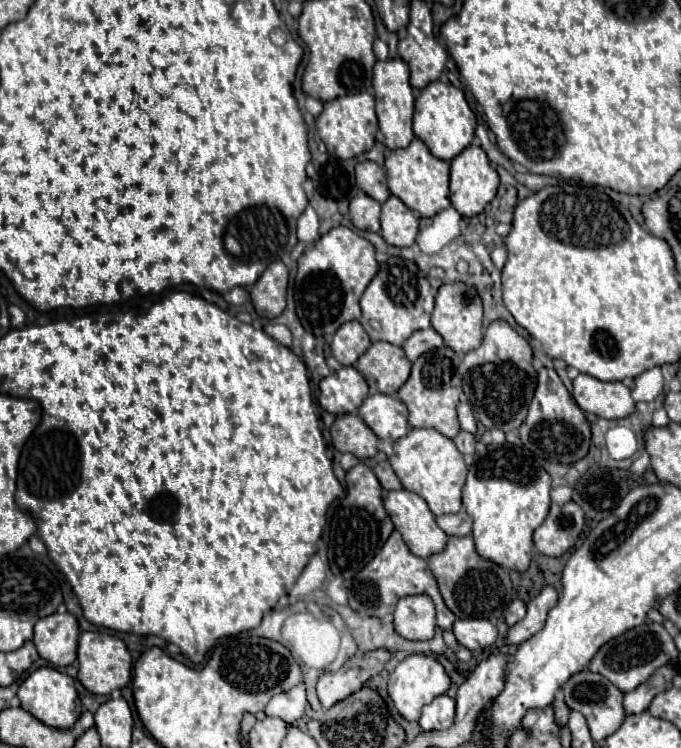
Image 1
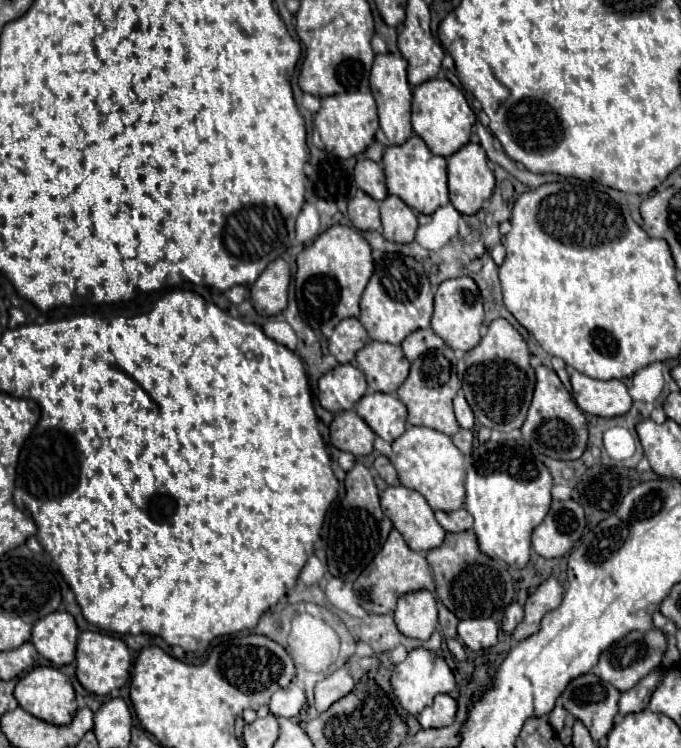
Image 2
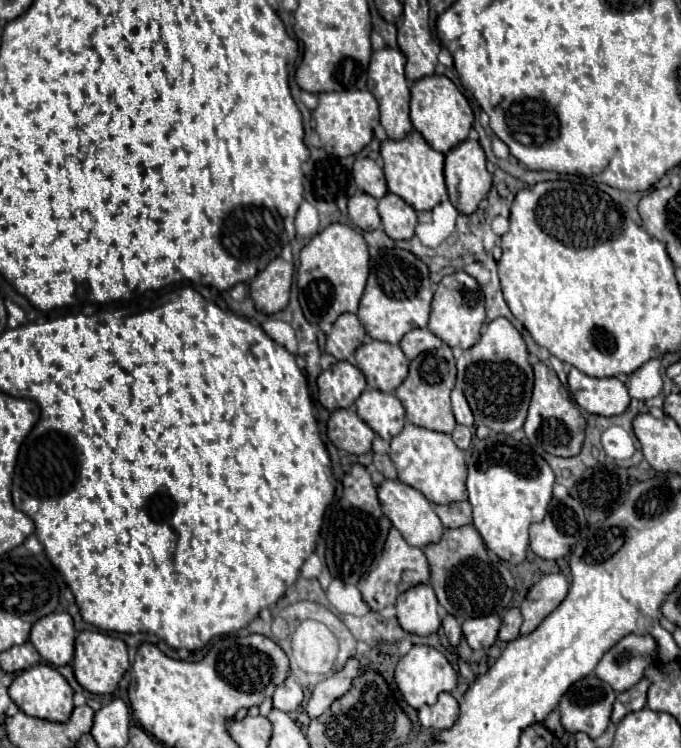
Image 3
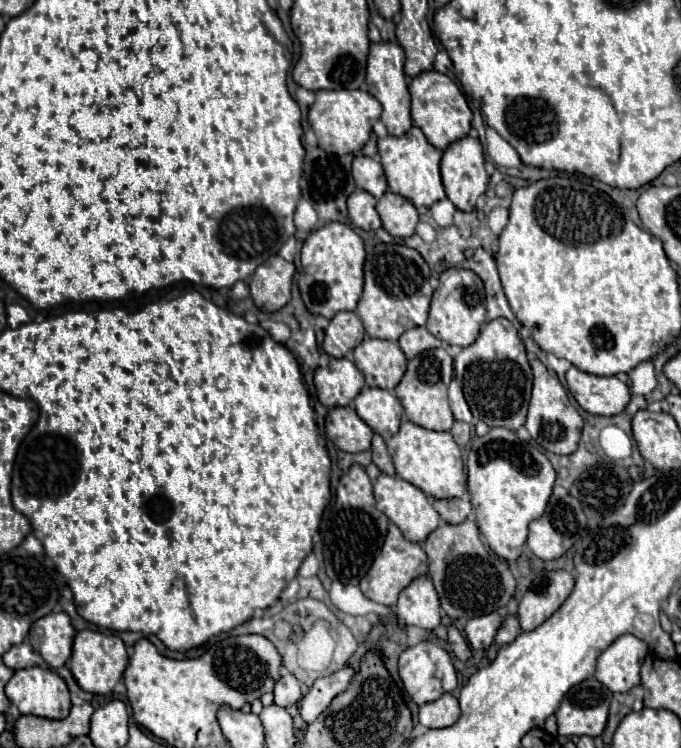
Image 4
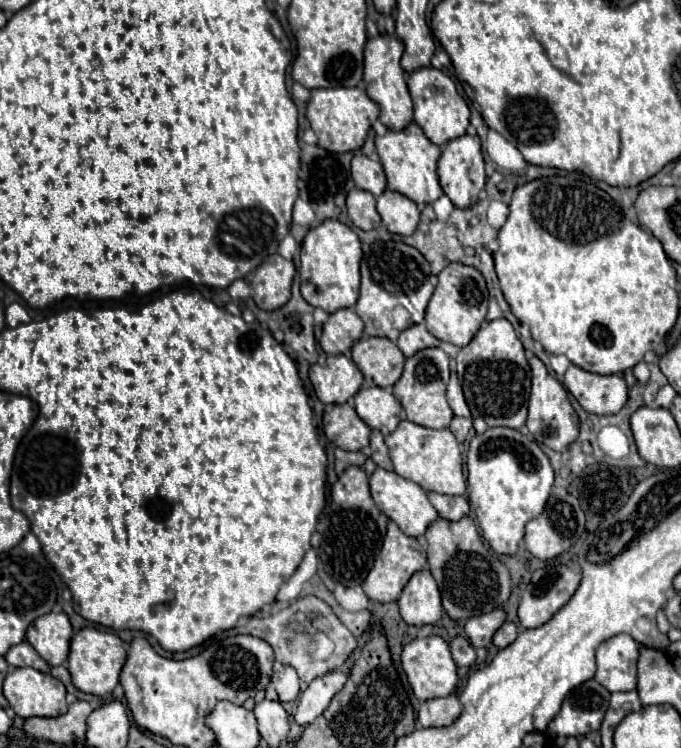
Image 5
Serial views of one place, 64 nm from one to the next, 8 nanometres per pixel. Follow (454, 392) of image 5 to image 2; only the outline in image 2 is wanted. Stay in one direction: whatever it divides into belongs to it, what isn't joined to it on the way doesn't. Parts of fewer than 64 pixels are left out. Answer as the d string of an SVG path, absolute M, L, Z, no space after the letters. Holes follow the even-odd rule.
M458 392L456 398L454 398L454 412L456 412L456 420L462 428L468 428L468 430L474 428L474 414L472 414L462 392Z

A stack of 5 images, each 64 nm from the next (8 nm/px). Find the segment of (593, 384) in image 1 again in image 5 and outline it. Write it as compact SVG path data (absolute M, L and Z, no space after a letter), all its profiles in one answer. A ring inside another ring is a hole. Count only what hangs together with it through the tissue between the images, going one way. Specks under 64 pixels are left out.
M576 364L564 374L564 386L578 400L578 404L592 414L616 414L628 400L628 386L620 374L594 374Z

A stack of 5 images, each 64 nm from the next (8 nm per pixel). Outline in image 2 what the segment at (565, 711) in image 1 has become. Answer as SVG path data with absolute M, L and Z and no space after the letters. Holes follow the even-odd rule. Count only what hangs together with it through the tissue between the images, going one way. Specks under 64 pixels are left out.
M558 702L558 704L554 706L554 710L548 714L548 722L550 722L550 726L552 726L556 732L560 732L560 730L564 728L566 718L568 718L568 712L564 712L564 706L562 706L560 702Z

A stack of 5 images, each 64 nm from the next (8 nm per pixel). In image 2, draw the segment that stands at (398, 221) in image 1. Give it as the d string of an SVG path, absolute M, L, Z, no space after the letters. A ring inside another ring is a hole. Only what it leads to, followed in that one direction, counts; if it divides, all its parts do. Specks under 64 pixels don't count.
M386 196L380 202L380 216L386 240L398 244L410 244L414 240L414 232L418 228L416 214L398 196Z

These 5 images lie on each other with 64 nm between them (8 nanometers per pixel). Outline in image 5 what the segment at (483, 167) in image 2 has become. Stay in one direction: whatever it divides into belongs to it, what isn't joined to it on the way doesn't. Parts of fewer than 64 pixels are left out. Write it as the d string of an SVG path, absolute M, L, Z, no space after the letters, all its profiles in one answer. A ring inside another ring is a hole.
M464 134L460 138L454 138L446 142L442 148L442 156L438 160L438 180L444 190L444 194L454 202L458 208L470 208L478 202L478 194L484 188L486 174L484 174L484 156L480 148L480 138L474 134Z

